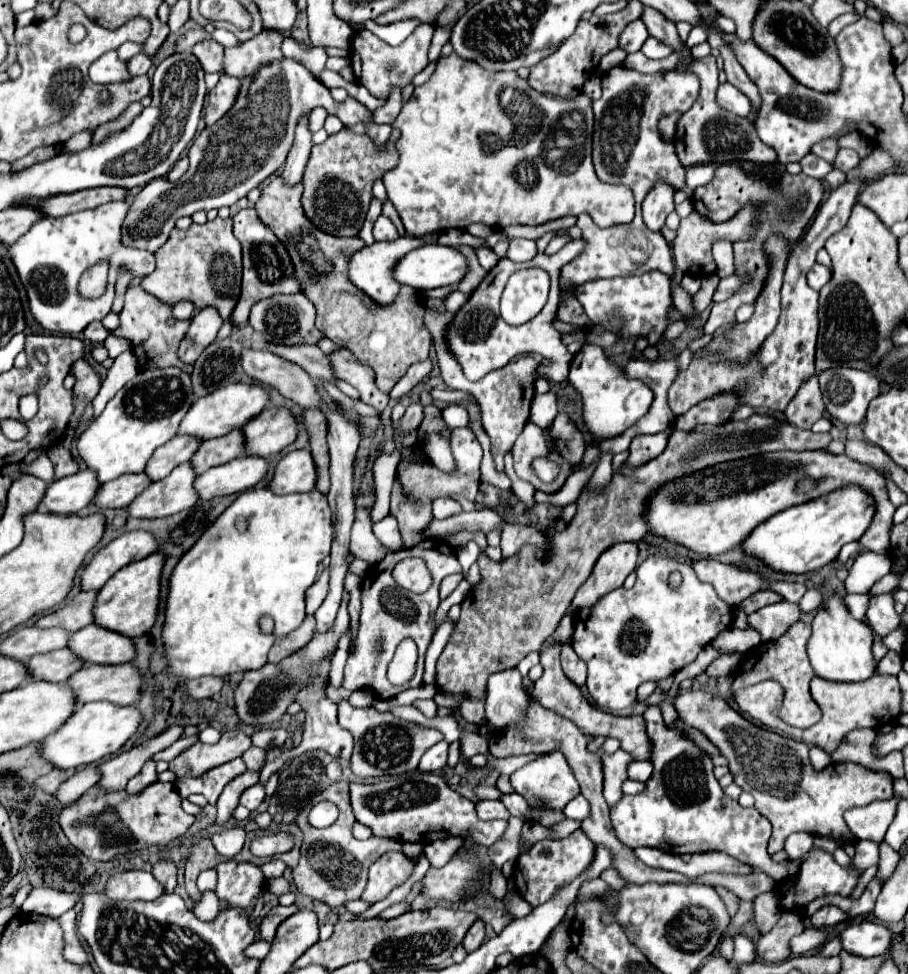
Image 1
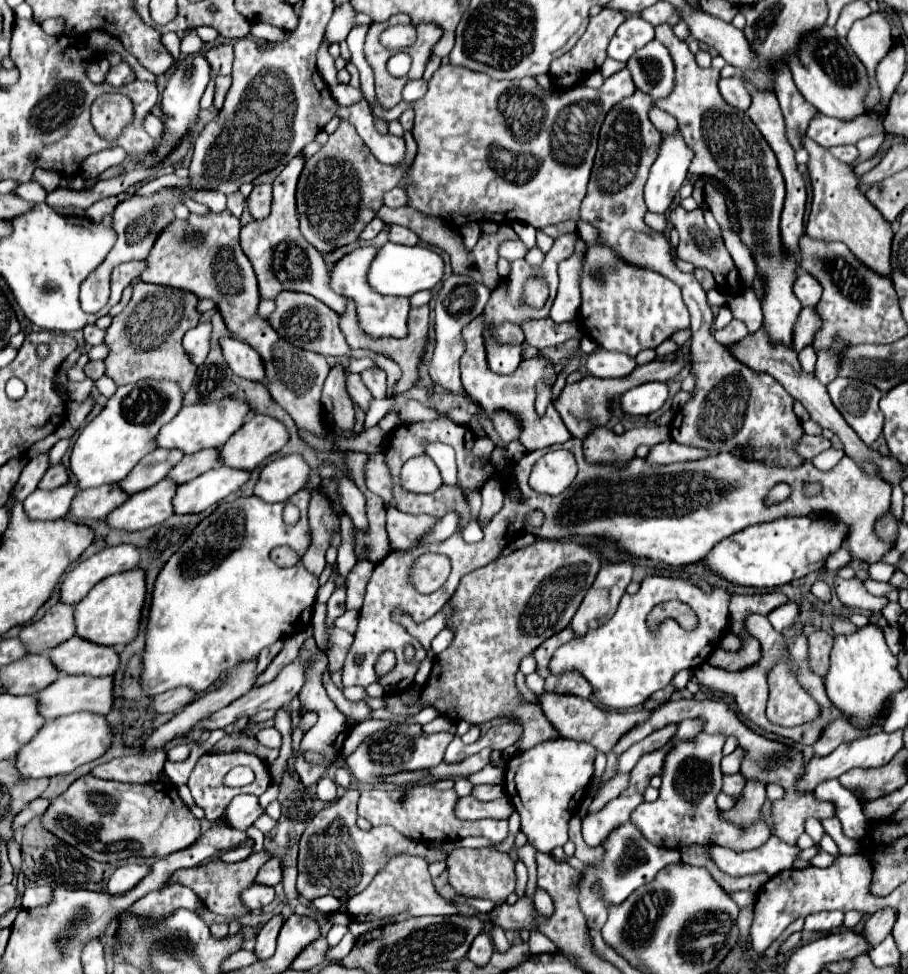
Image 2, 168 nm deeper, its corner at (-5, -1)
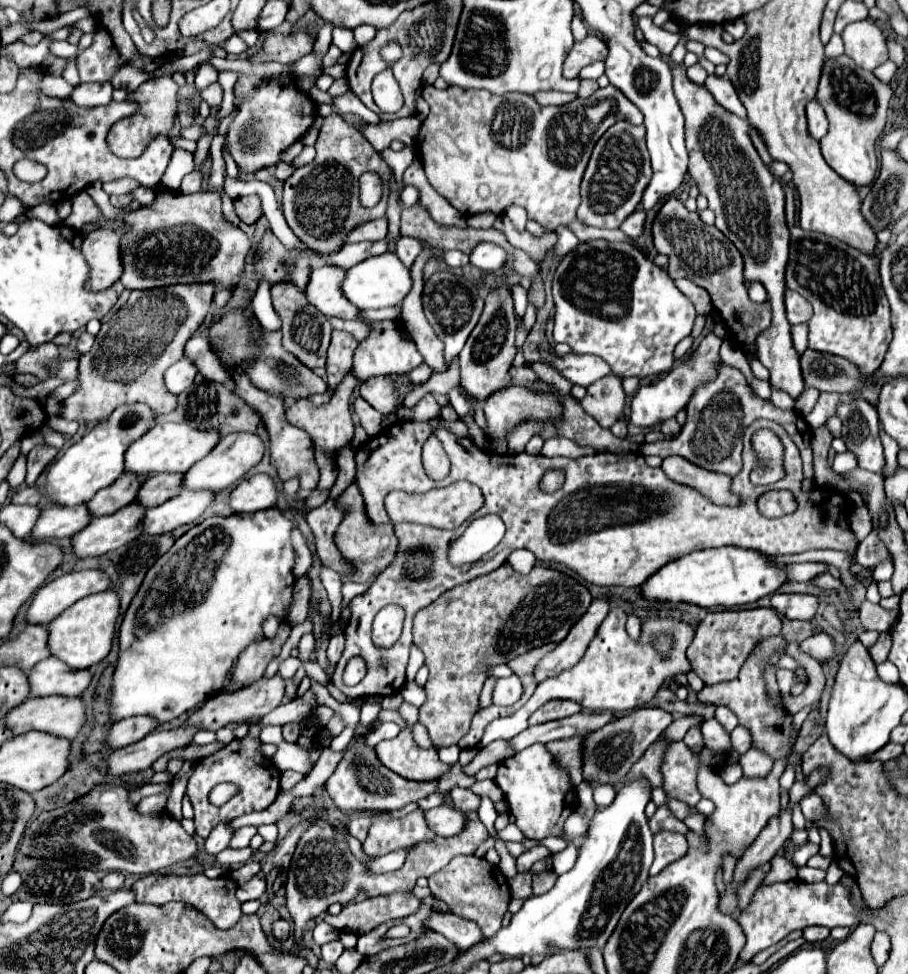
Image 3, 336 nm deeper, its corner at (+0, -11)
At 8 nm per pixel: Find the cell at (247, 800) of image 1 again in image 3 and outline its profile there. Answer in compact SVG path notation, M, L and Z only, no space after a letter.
M219 823L219 825L211 831L211 835L205 839L203 853L207 853L207 855L215 857L219 851L227 849L231 835L233 835L233 831L229 829L229 823Z

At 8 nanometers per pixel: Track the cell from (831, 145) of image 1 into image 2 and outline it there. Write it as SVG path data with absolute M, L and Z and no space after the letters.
M818 113L816 119L810 123L806 135L824 149L830 149L836 145L854 145L860 139L876 133L884 133L884 127L880 119L872 119L870 115L858 115L854 119L836 119Z

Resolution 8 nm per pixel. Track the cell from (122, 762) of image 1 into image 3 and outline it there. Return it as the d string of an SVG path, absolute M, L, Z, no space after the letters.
M281 623L273 639L263 637L263 641L253 641L239 655L239 661L237 661L235 669L233 669L233 681L235 683L253 683L253 681L261 679L267 665L275 657L279 657L281 647L289 637L289 631L291 631L291 627L287 623Z

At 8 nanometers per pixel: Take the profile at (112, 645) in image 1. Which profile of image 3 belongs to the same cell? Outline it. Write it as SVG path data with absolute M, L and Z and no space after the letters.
M49 657L45 661L39 661L39 665L31 669L27 679L31 687L31 697L77 697L87 689L91 673L87 669L67 669L67 665L63 665L59 659Z

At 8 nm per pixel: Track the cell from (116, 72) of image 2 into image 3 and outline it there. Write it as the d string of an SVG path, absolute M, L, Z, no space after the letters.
M81 83L71 91L69 99L79 107L99 107L99 105L111 103L111 93L113 93L111 83L107 83L107 85Z

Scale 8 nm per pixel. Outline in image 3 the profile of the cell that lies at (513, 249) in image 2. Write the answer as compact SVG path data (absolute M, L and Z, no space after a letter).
M477 243L475 249L469 255L469 263L483 269L483 271L499 271L503 267L503 263L507 261L507 253L505 249L501 249L495 243Z

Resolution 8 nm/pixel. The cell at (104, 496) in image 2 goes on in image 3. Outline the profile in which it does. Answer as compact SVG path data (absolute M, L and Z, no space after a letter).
M87 505L43 507L31 531L31 539L47 541L47 539L71 537L71 533L77 533L89 521L91 521L91 515L87 513Z

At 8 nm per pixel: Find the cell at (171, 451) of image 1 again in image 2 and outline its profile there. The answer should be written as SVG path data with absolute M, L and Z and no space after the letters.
M156 449L156 451L152 451L152 455L146 455L144 459L140 459L140 463L132 469L132 475L128 475L128 479L124 479L124 483L120 483L120 487L130 491L130 495L134 495L146 487L152 487L154 483L166 479L170 469L182 457L184 457L184 453L180 449Z

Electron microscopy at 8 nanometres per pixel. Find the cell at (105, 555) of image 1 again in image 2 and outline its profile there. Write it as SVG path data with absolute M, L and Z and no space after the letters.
M122 543L98 551L96 555L82 561L74 571L70 571L64 577L60 585L60 601L72 605L80 603L96 583L100 583L102 579L114 573L122 573L138 567L138 561L140 561L140 551L136 549L136 545L130 543Z

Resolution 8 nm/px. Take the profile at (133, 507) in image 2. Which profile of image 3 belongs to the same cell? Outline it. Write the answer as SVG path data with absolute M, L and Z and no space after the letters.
M131 503L115 511L113 515L105 515L99 519L95 517L87 527L83 527L71 537L73 555L79 559L97 557L137 539L143 513L145 509L141 505Z

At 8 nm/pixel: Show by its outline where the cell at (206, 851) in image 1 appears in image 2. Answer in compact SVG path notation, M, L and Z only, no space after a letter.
M266 849L258 851L258 853L252 853L248 859L240 861L240 863L224 863L222 859L212 859L204 865L198 865L198 867L190 867L190 869L180 869L172 875L172 883L182 883L186 887L190 887L204 903L206 907L212 911L212 913L218 913L222 917L242 917L246 915L248 911L244 909L244 905L240 903L240 891L246 889L250 883L254 883L256 875L258 875L258 869L268 861L272 859L274 855Z

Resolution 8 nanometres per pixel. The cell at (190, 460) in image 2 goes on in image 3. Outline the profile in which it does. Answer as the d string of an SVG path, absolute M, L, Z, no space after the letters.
M181 473L151 475L141 483L135 501L143 507L157 507L159 503L169 501L179 493L179 481L183 481Z

